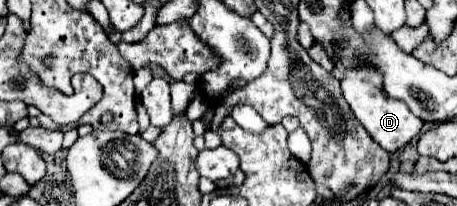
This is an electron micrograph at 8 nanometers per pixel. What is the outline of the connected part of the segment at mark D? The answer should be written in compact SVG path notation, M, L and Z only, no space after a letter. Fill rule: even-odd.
M346 69L346 77L342 79L342 93L344 99L348 99L348 105L354 111L356 119L364 125L364 129L372 135L372 139L388 153L396 152L406 143L410 143L412 137L416 137L424 125L424 121L420 121L414 113L410 113L404 101L390 99L384 93L380 73L376 73L376 69Z

